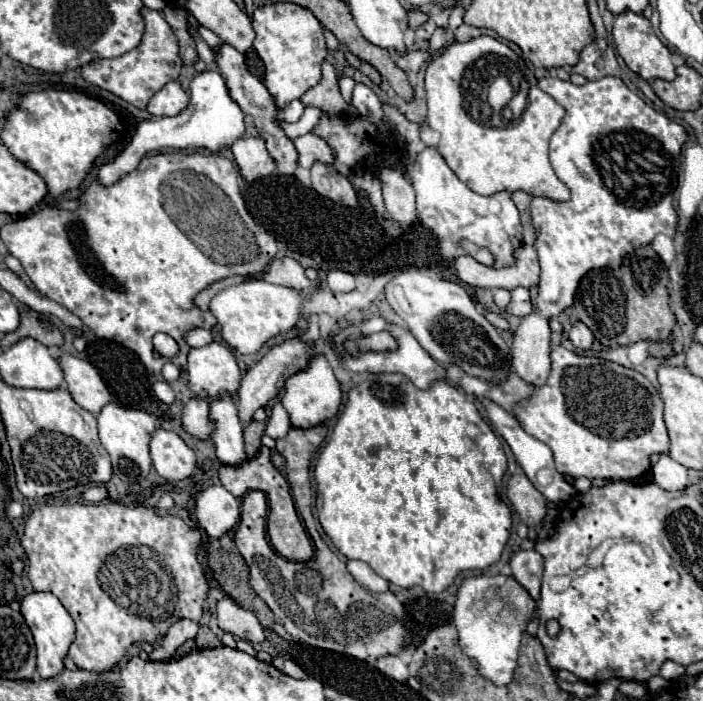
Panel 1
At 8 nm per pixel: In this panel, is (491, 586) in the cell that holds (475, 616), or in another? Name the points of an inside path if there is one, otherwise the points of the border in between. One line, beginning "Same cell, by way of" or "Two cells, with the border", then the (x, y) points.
Same cell, by way of (483, 602)

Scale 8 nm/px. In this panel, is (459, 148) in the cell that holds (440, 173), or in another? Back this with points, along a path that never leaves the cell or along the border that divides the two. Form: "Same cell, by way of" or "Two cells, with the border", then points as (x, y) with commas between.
Two cells, with the border (437, 147), (445, 162), (447, 162), (447, 166), (473, 192), (482, 195), (495, 194), (498, 191), (509, 191), (512, 193)

